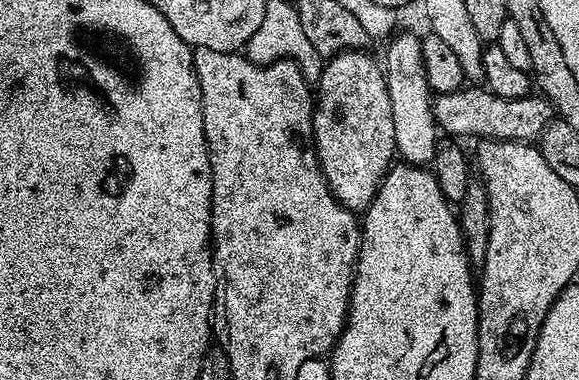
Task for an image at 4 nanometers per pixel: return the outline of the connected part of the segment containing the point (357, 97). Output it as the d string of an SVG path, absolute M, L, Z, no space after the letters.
M361 50L329 56L316 80L314 152L318 155L318 164L326 184L334 194L334 200L355 213L365 212L376 197L386 172L395 162L398 150L398 127L392 125L392 101L388 97L391 84L387 72L385 75L381 65L366 54L365 50Z

